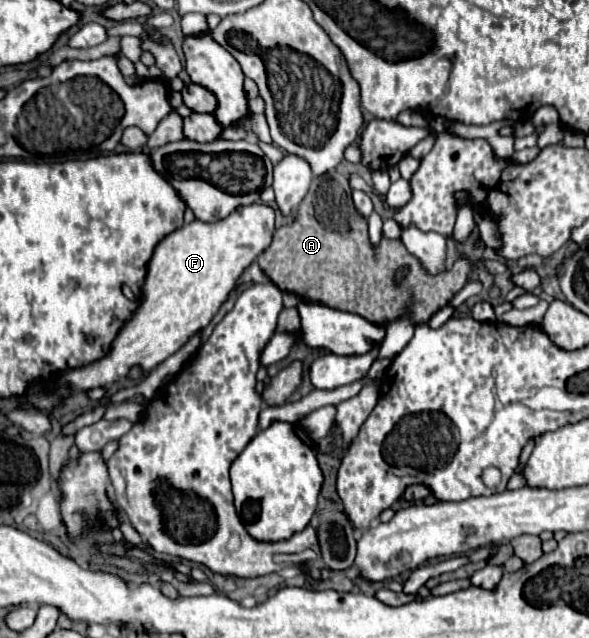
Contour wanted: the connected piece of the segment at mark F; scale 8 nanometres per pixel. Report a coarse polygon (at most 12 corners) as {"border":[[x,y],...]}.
{"border":[[238,206],[154,250],[112,352],[24,400],[150,372],[200,334],[270,246],[276,212]]}

